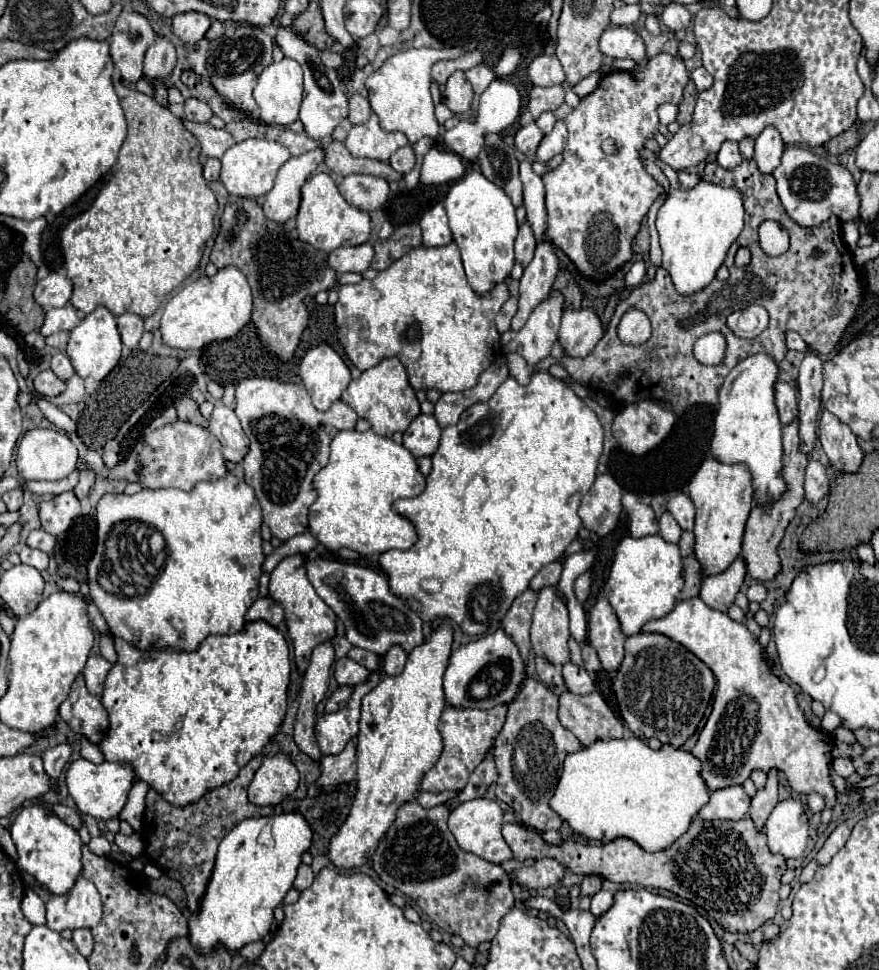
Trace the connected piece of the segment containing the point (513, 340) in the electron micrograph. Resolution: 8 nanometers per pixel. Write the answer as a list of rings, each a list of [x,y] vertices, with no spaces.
[[[555,292],[533,310],[527,324],[519,332],[509,330],[501,334],[503,350],[517,352],[525,358],[527,364],[535,366],[537,362],[549,356],[551,346],[557,340],[561,316],[563,316],[563,296]]]

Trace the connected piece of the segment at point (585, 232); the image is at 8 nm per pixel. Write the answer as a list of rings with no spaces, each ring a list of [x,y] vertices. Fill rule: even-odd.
[[[657,54],[641,64],[641,70],[629,72],[611,72],[601,78],[595,92],[587,94],[581,104],[565,118],[569,128],[569,142],[563,150],[563,162],[555,168],[545,172],[545,206],[547,206],[547,230],[545,238],[559,250],[563,250],[569,260],[575,264],[577,272],[583,278],[593,282],[605,282],[613,276],[625,262],[631,260],[633,250],[631,242],[641,228],[641,220],[647,216],[649,206],[663,194],[663,186],[645,172],[645,164],[641,158],[641,148],[647,138],[653,138],[659,128],[657,108],[665,102],[681,104],[683,88],[689,82],[689,72],[681,56],[671,54]],[[605,138],[613,138],[617,142],[619,152],[607,156],[601,150],[601,142]]]

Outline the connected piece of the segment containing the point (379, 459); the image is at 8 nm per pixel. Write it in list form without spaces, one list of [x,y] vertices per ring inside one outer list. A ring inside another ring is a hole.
[[[341,430],[331,440],[331,458],[325,468],[313,478],[317,500],[309,506],[309,532],[327,548],[351,548],[359,554],[381,554],[391,548],[407,550],[417,540],[411,522],[393,512],[391,504],[397,498],[413,498],[425,490],[413,454],[395,444],[391,438],[379,436],[373,430]]]

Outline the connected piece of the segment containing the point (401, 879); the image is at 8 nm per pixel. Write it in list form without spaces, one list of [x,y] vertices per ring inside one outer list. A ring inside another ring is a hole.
[[[415,800],[403,804],[397,820],[379,842],[371,864],[383,882],[415,900],[441,930],[457,934],[467,946],[477,948],[481,942],[495,938],[499,920],[515,906],[515,898],[509,876],[499,864],[491,864],[459,848],[447,828],[447,816],[445,804],[435,808],[423,808]]]

